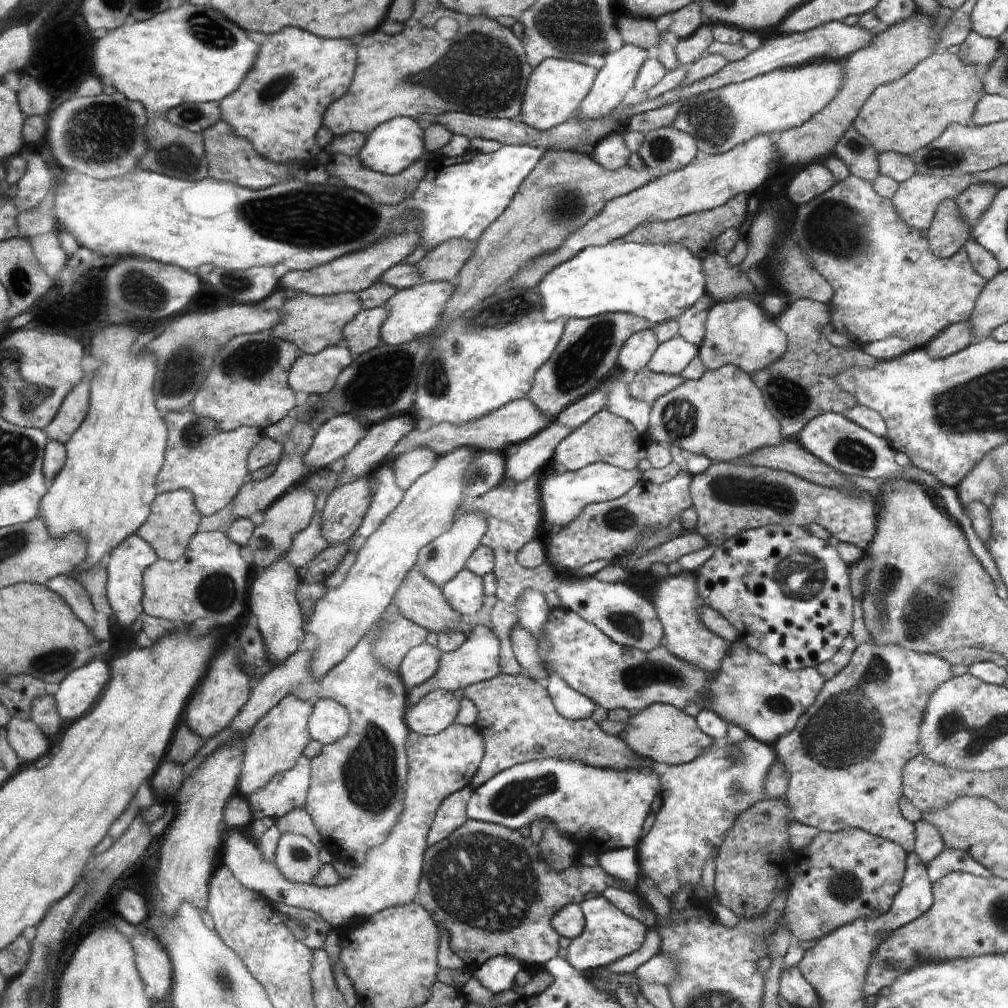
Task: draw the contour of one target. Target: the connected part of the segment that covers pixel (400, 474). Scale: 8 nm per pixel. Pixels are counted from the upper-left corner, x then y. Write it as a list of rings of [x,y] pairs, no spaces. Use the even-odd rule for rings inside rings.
[[[428,447],[418,448],[397,458],[392,467],[398,486],[404,491],[408,490],[425,472],[436,466],[437,458],[437,453]]]

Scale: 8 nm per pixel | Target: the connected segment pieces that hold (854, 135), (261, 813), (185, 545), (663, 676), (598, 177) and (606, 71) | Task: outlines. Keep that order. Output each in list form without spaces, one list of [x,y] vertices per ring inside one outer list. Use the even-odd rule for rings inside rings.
[[[853,126],[845,132],[841,140],[838,140],[833,154],[848,165],[850,175],[873,181],[880,174],[879,154]]]
[[[303,754],[290,770],[276,774],[246,798],[252,808],[253,819],[277,820],[294,808],[304,808],[310,781],[310,759]]]
[[[178,490],[160,493],[154,501],[150,520],[142,525],[139,534],[150,542],[160,559],[170,560],[170,562],[180,560],[188,552],[194,536],[198,534],[203,517],[204,514],[198,510],[194,492]]]
[[[564,606],[550,608],[548,620],[542,630],[544,630],[544,636],[538,638],[537,643],[538,654],[544,661],[546,676],[558,674],[562,680],[566,681],[566,684],[570,685],[570,688],[581,692],[584,696],[589,696],[590,700],[593,700],[598,707],[605,708],[607,711],[626,709],[634,714],[644,711],[645,708],[656,703],[672,705],[683,711],[688,704],[696,704],[699,708],[705,708],[718,714],[728,724],[740,726],[752,738],[772,746],[797,726],[801,716],[813,706],[826,682],[816,667],[790,670],[790,668],[778,666],[770,658],[756,652],[742,640],[731,643],[731,654],[722,660],[720,670],[712,676],[706,670],[702,670],[700,666],[688,664],[688,662],[672,656],[666,650],[664,643],[650,652],[642,652],[638,648],[626,648],[622,644],[610,640],[610,637],[606,636],[601,629],[596,628],[589,621],[578,616],[578,613],[572,612]]]
[[[550,149],[545,151],[541,161],[538,172],[525,179],[509,208],[474,242],[472,258],[466,261],[460,274],[451,280],[454,294],[445,304],[441,320],[454,322],[464,312],[482,303],[482,300],[497,294],[512,281],[520,268],[528,266],[542,254],[558,250],[572,232],[578,232],[589,220],[596,218],[610,200],[637,190],[659,175],[649,168],[640,172],[628,165],[620,170],[606,170],[594,162],[590,152],[579,150]]]
[[[624,44],[614,52],[607,51],[606,63],[598,70],[597,80],[592,90],[586,95],[584,102],[581,103],[578,118],[582,118],[582,120],[606,118],[620,104],[620,100],[626,96],[626,92],[634,86],[634,80],[637,80],[641,68],[646,62],[646,52],[648,52],[648,48],[634,46],[634,44]]]

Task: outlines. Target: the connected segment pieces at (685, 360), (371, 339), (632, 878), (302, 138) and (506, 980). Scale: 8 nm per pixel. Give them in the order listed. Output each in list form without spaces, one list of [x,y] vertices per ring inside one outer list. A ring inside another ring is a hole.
[[[680,336],[663,342],[654,352],[648,364],[652,372],[660,374],[680,374],[698,355],[698,347],[686,342]]]
[[[385,305],[362,310],[345,328],[343,344],[349,346],[354,356],[372,351],[381,343],[381,330],[389,318],[390,312]]]
[[[617,848],[601,852],[598,855],[599,865],[608,876],[620,882],[620,890],[636,892],[640,872],[638,866],[637,848]]]
[[[286,28],[262,44],[262,56],[234,95],[221,103],[185,103],[167,117],[198,133],[225,120],[270,162],[300,162],[309,169],[317,165],[316,156],[322,149],[316,144],[316,132],[323,126],[325,111],[349,91],[357,62],[357,49],[348,40],[324,40],[300,28]]]
[[[494,956],[481,964],[471,976],[479,980],[490,992],[498,994],[512,989],[512,986],[515,986],[516,974],[523,969],[527,969],[524,962],[512,956]]]

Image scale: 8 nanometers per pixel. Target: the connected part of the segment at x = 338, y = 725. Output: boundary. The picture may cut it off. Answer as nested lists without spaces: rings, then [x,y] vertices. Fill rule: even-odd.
[[[318,699],[309,716],[309,734],[323,745],[337,743],[350,732],[349,710],[338,701]]]

